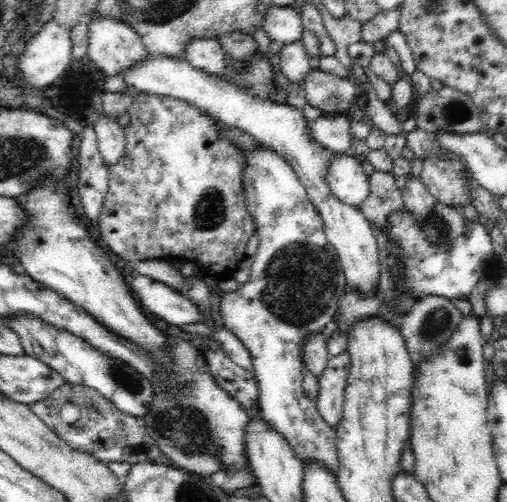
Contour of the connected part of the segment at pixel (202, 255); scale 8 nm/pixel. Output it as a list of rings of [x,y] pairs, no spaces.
[[[138,92],[137,95],[133,96],[133,101],[130,102],[128,113],[130,121],[129,125],[124,129],[126,136],[125,154],[121,155],[118,163],[109,166],[109,186],[105,200],[102,203],[99,221],[97,221],[103,241],[109,245],[113,253],[130,262],[132,266],[139,259],[147,259],[147,257],[171,258],[192,260],[200,268],[205,268],[205,270],[209,270],[217,276],[229,275],[237,269],[237,266],[247,256],[245,247],[247,247],[251,235],[256,233],[255,224],[249,213],[247,200],[245,200],[245,187],[243,184],[243,175],[245,169],[247,169],[245,151],[222,134],[225,125],[221,121],[213,119],[203,109],[197,109],[196,105],[189,105],[189,102],[176,97]]]

